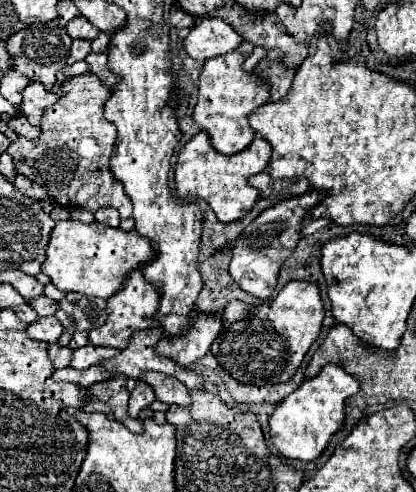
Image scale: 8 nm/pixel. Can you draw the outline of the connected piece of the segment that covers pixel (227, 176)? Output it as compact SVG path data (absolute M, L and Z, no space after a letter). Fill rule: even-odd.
M200 131L196 137L192 137L182 147L182 151L178 155L176 191L178 191L180 197L188 197L188 195L202 197L212 207L212 211L216 213L216 217L222 223L238 221L252 211L254 203L260 197L260 191L248 185L248 177L262 173L268 167L270 157L272 157L272 149L270 149L268 141L264 141L262 137L256 137L250 143L250 147L246 147L244 151L240 151L236 155L220 155L210 145L208 133Z

